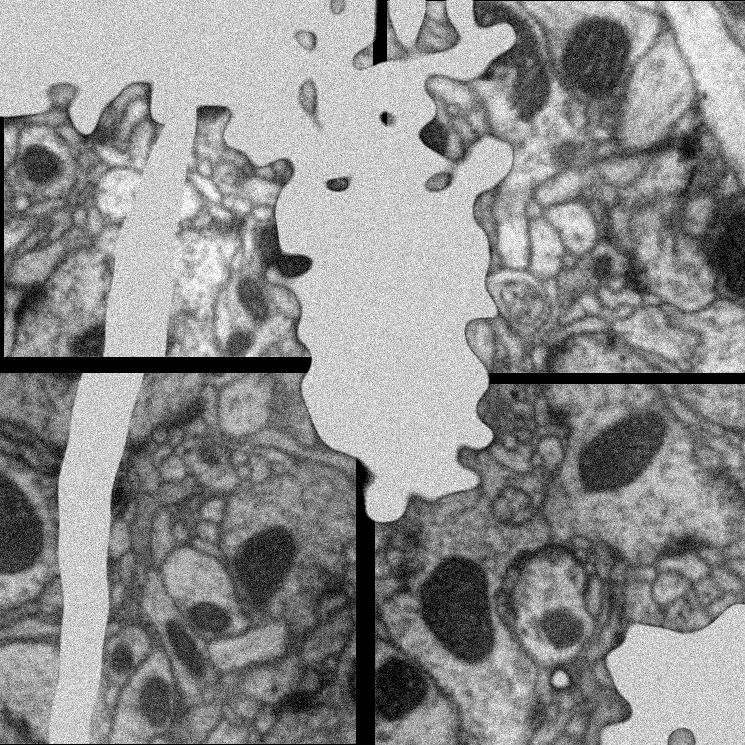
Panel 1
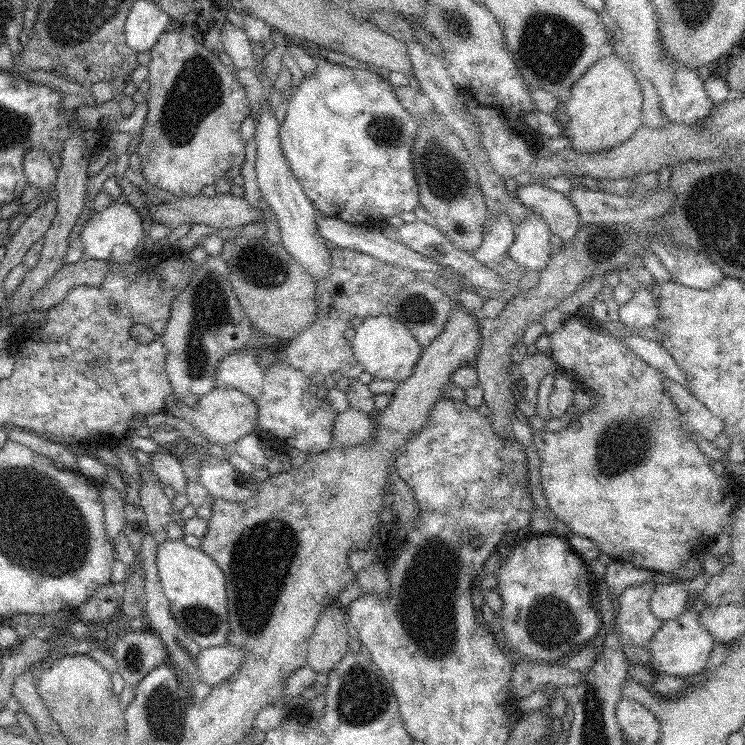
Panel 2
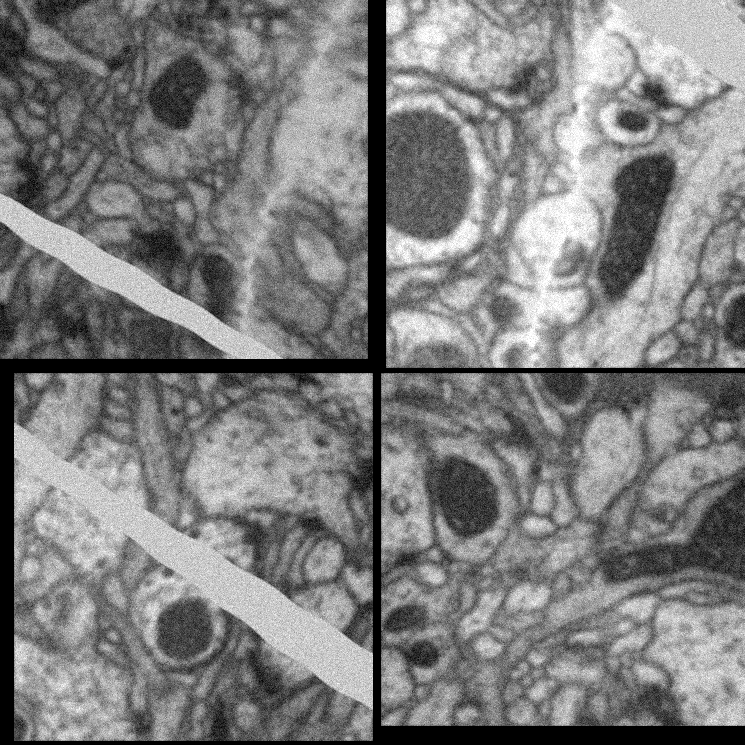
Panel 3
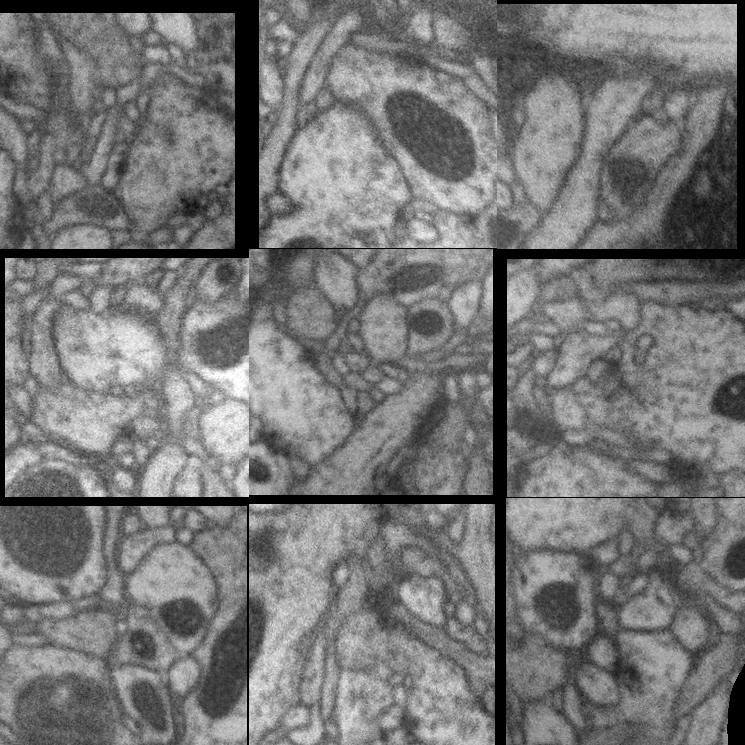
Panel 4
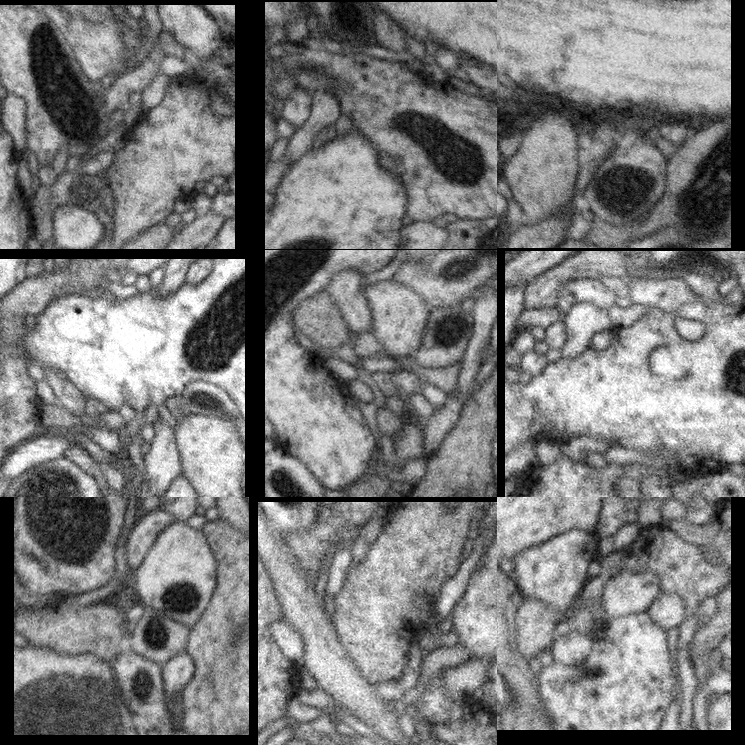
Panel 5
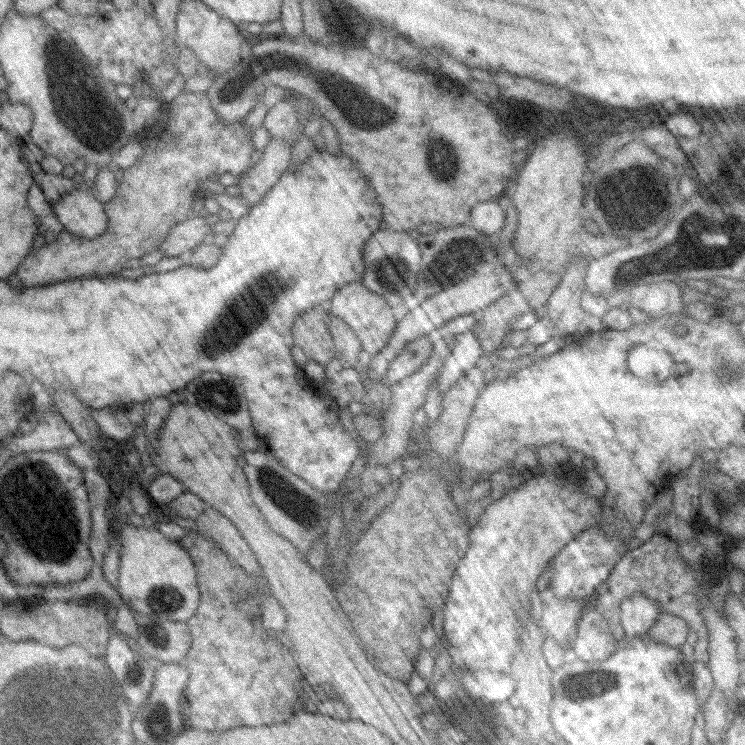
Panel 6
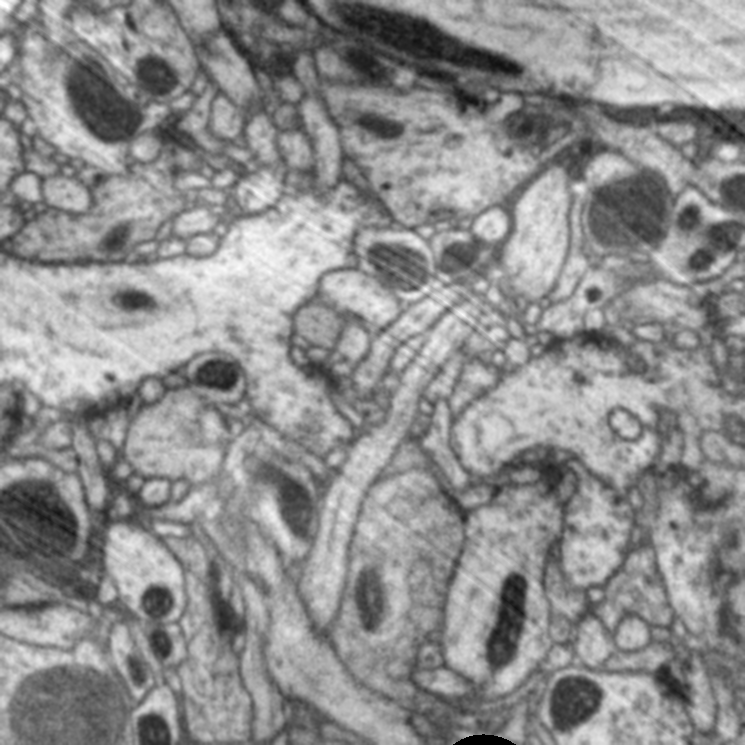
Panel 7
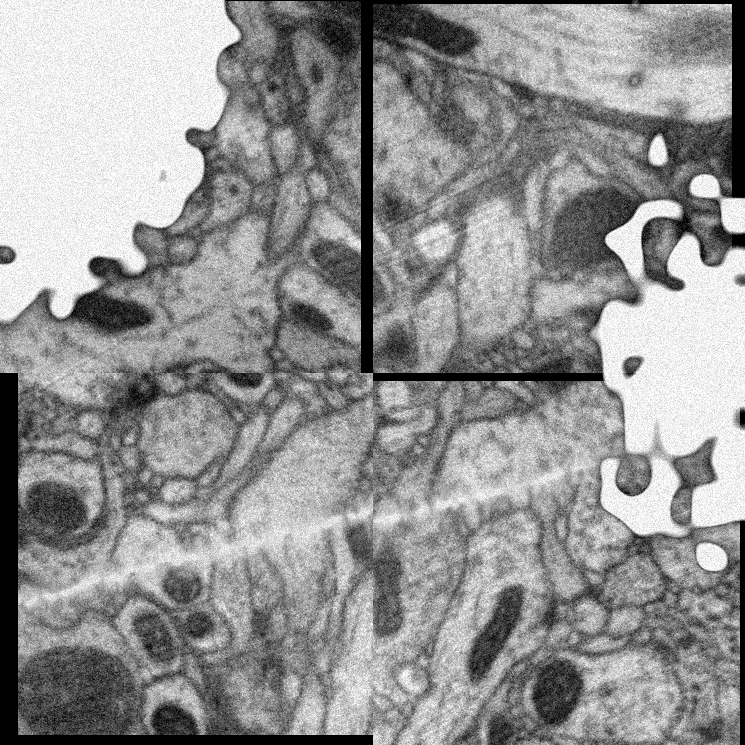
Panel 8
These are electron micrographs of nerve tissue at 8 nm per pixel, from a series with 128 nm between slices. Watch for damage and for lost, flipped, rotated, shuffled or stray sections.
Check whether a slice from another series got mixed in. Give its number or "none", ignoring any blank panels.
none

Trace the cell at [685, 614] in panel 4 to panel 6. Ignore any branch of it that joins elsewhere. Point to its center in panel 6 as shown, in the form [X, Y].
[668, 630]

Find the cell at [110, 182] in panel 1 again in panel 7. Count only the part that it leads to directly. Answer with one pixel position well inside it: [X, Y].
[66, 194]

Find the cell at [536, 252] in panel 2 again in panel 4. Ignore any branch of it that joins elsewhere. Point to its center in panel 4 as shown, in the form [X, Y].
[516, 299]

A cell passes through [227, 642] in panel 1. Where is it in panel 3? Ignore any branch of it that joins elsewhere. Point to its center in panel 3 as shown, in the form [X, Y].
[567, 306]

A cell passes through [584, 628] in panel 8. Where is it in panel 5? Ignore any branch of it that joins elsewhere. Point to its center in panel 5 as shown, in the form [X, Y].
[571, 649]

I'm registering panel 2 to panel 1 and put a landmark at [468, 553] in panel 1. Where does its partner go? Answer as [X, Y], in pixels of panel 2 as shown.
[448, 528]

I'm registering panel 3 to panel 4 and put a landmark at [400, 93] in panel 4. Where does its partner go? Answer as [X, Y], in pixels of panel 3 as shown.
[440, 448]

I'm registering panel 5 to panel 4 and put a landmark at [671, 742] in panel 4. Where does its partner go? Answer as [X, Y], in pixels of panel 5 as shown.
[655, 717]

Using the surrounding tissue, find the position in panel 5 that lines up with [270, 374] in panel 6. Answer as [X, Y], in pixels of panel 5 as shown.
[283, 366]

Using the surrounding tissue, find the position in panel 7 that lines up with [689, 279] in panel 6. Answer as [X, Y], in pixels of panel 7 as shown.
[669, 291]

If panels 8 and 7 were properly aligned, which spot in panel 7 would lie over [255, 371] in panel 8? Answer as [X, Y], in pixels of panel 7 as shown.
[268, 352]

